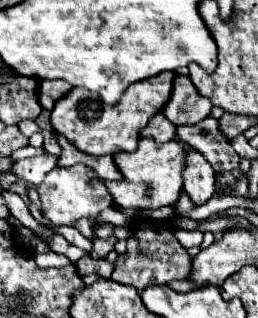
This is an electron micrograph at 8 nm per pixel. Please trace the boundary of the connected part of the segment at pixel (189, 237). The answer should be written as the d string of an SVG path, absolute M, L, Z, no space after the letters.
M175 230L175 236L179 238L179 242L181 242L185 248L200 246L203 241L203 232L201 232L201 230Z

